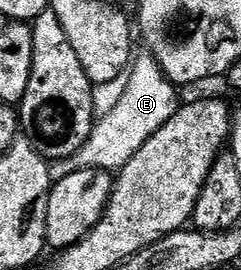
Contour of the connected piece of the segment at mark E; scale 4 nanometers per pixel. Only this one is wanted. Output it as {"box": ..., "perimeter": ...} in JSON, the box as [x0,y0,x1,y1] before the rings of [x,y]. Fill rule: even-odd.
{"box":[50,50,179,183],"perimeter":[[[146,50],[140,51],[132,59],[128,72],[124,95],[117,102],[116,107],[105,116],[96,121],[91,130],[89,140],[71,158],[50,165],[50,178],[57,183],[73,172],[83,170],[105,170],[115,172],[123,168],[141,145],[164,126],[172,118],[179,107],[176,87],[164,76],[163,70],[156,60]]]}

